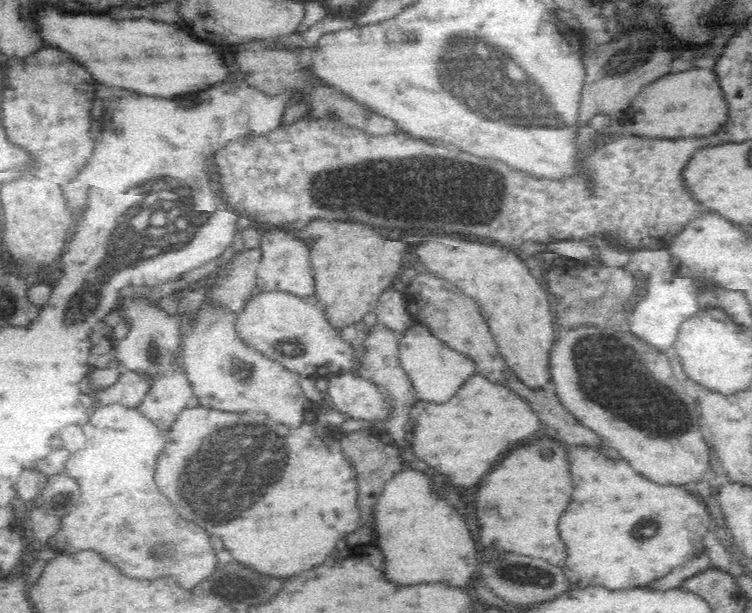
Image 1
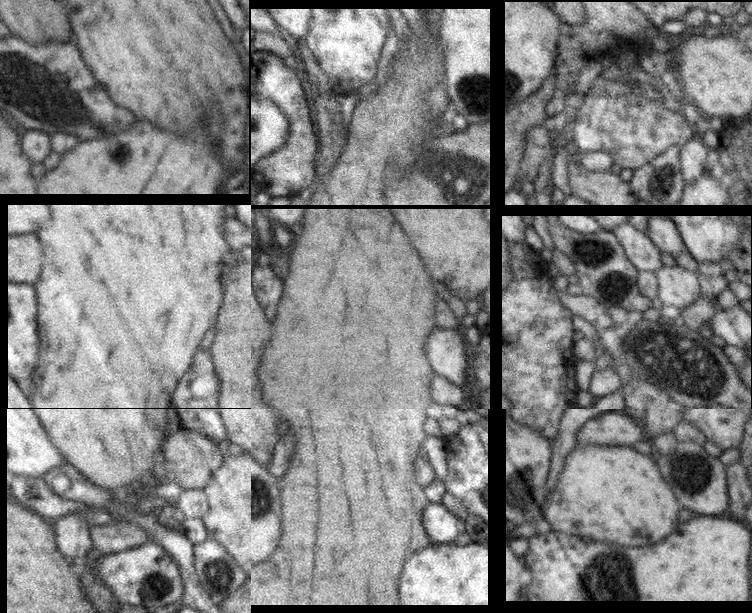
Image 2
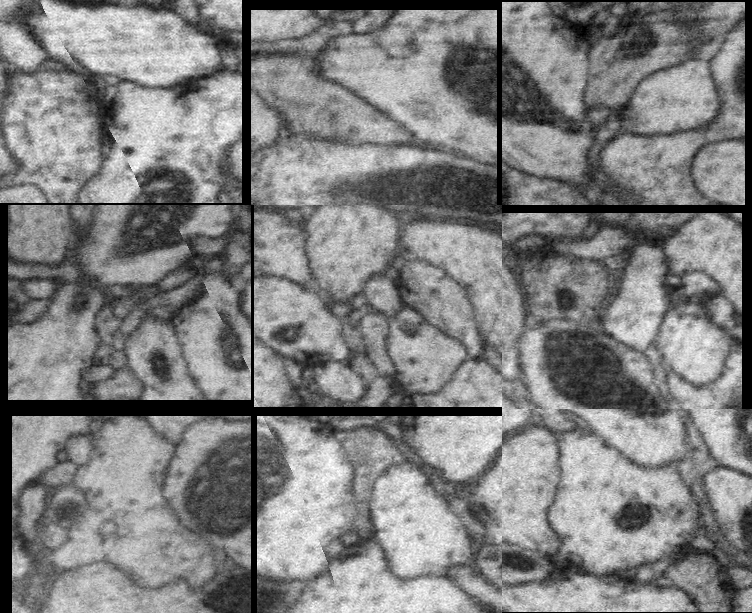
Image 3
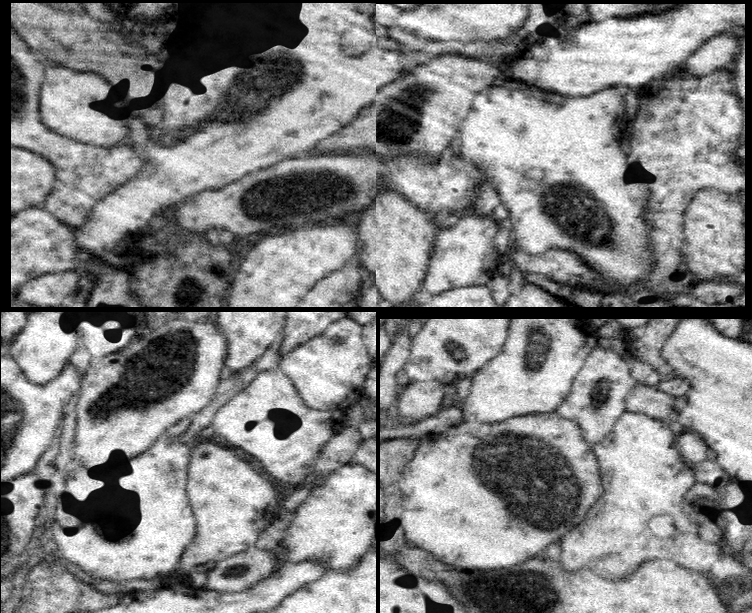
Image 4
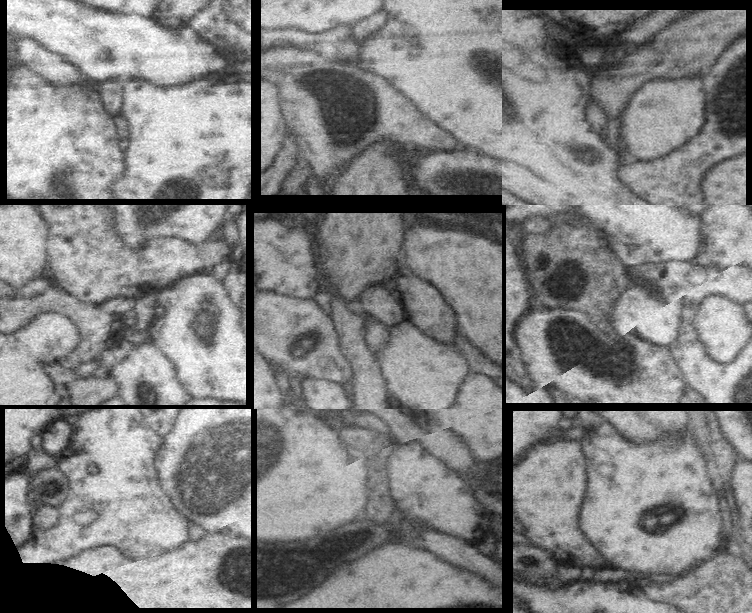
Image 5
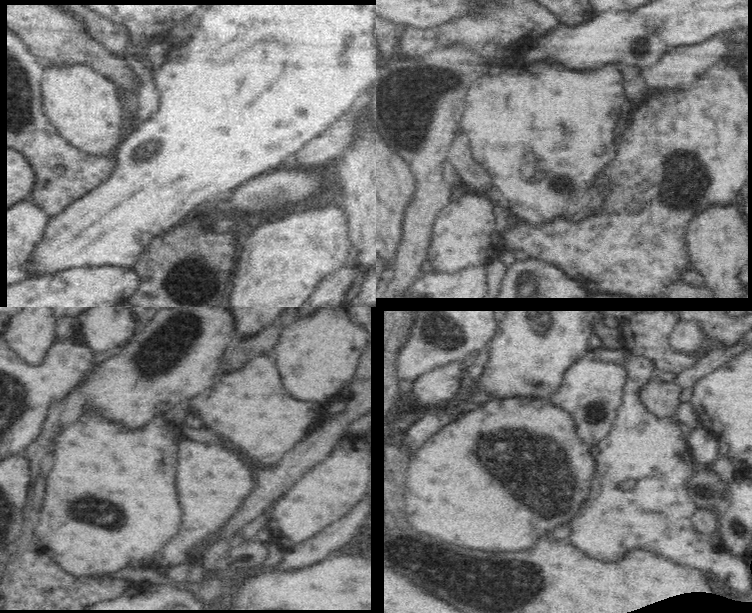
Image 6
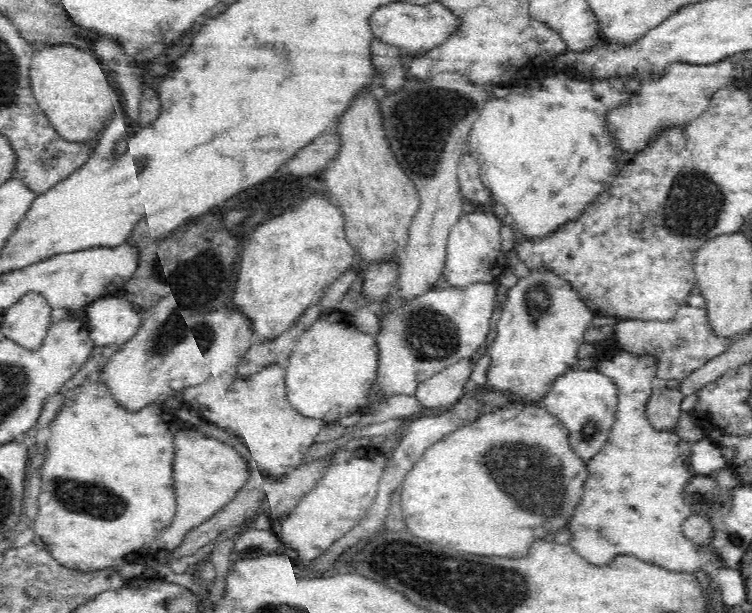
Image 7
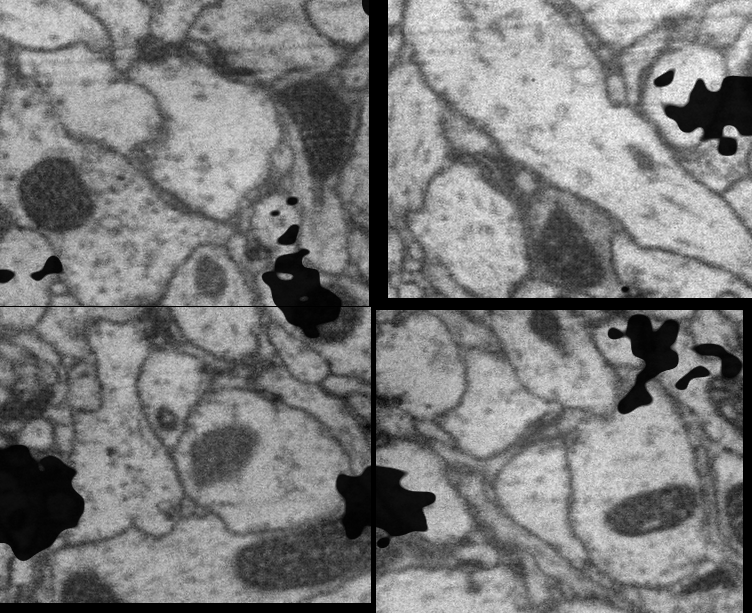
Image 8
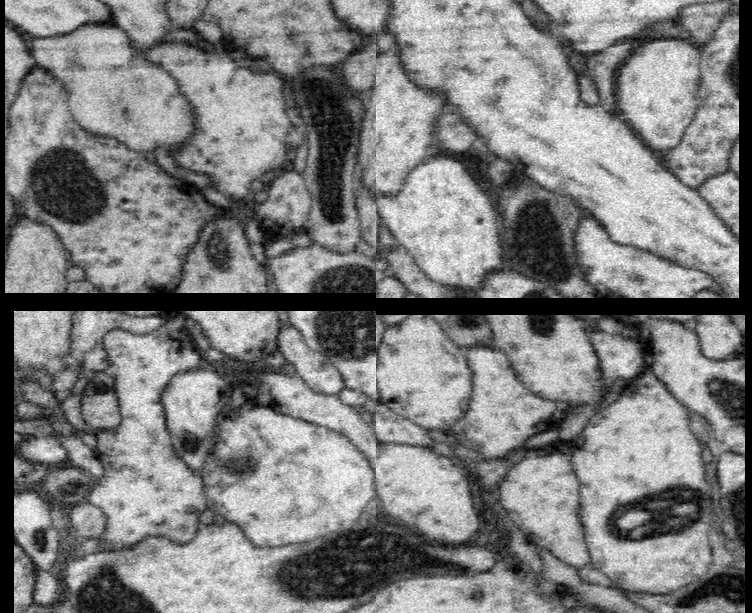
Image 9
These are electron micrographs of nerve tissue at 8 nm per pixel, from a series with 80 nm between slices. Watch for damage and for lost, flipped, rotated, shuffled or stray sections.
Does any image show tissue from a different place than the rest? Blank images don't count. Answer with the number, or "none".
2

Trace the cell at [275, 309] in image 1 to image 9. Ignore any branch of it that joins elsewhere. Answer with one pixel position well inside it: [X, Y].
[356, 319]

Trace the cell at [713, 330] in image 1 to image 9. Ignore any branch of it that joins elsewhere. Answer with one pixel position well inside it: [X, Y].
[719, 338]

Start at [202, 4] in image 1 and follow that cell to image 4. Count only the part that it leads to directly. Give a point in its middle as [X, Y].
[489, 18]

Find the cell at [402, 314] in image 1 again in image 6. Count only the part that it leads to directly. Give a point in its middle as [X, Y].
[375, 290]

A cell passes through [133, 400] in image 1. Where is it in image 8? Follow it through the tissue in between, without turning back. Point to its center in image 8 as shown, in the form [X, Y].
[84, 391]

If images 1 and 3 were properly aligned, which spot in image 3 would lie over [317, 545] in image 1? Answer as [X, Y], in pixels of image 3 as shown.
[316, 558]

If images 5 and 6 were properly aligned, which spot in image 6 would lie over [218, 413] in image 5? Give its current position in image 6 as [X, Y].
[537, 418]

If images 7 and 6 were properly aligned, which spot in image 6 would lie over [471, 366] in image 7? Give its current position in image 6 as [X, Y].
[473, 358]

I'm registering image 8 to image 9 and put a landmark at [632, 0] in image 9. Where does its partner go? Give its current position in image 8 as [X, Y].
[656, 0]

